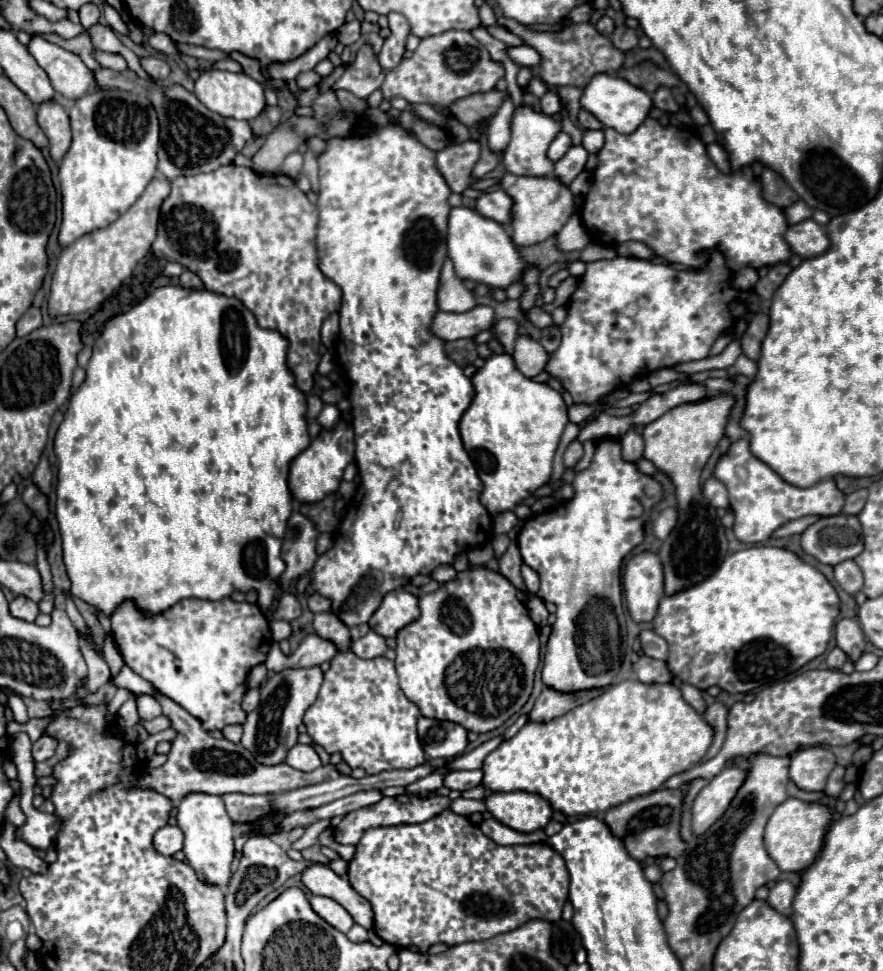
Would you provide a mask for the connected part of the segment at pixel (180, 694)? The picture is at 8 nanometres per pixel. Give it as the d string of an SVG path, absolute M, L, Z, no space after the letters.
M182 599L178 601L174 607L166 609L164 613L160 613L158 617L148 617L146 613L142 613L140 609L136 609L134 603L126 601L122 603L110 617L112 621L112 637L126 661L126 665L132 667L132 671L136 671L140 677L144 677L146 681L150 681L160 693L164 693L166 697L174 699L178 705L182 705L192 717L196 717L202 725L204 725L204 731L214 731L214 729L224 729L226 725L242 725L244 719L246 719L246 711L242 709L242 699L248 691L248 671L252 671L252 667L260 665L266 661L266 653L270 649L270 643L272 643L272 635L270 635L270 629L268 629L268 621L264 617L264 613L260 611L258 605L250 605L250 603L234 603L232 599L220 599L220 601L204 601L204 599Z

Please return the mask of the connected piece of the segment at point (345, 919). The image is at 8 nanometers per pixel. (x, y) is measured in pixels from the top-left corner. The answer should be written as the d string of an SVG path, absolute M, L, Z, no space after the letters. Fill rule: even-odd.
M312 897L310 899L310 905L312 905L312 909L326 921L326 923L330 923L332 927L336 927L338 931L342 931L342 933L348 933L350 931L350 927L354 925L354 919L352 919L352 915L340 905L340 903L336 903L334 899L330 899L330 897Z

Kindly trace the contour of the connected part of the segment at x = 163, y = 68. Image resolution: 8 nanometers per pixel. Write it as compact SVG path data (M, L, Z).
M150 57L150 59L142 59L140 63L142 63L144 71L146 71L152 79L156 79L156 81L168 77L168 73L170 73L170 67L168 67L164 61L160 61L160 59Z

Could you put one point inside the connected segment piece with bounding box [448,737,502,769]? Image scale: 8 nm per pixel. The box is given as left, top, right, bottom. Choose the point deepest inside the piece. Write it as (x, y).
(473, 760)

